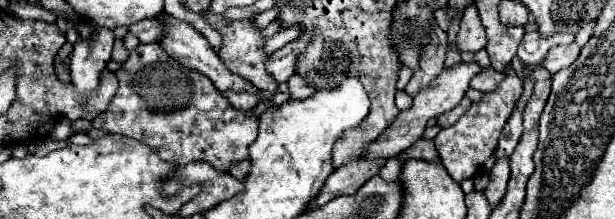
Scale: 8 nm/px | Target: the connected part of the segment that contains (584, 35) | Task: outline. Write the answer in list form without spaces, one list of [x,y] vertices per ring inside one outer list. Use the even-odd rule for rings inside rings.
[[[592,20],[589,23],[587,23],[587,25],[584,25],[583,27],[581,27],[581,29],[577,32],[577,34],[575,35],[575,42],[578,45],[584,46],[587,41],[590,39],[590,37],[593,34],[593,29],[594,26],[596,25],[597,20]]]

